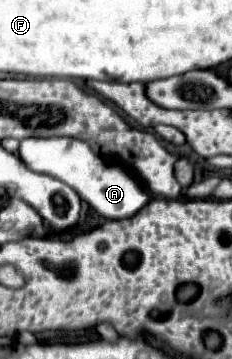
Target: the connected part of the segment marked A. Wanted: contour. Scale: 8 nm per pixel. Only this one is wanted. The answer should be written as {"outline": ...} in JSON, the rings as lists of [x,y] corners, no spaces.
{"outline":[[[25,138],[19,148],[21,160],[39,174],[49,174],[71,188],[77,190],[81,200],[91,204],[101,216],[111,220],[121,220],[137,214],[149,200],[149,192],[141,182],[137,182],[125,168],[117,164],[105,164],[91,146],[77,138]]]}

